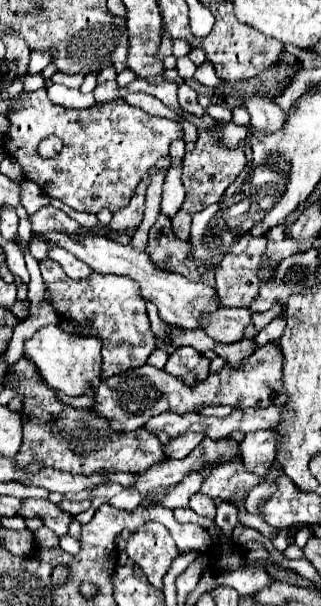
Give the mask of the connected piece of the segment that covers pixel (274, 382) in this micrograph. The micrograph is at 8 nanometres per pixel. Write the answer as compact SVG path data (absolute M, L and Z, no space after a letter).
M268 342L262 348L258 348L256 354L252 354L252 358L244 362L244 366L240 368L224 366L214 374L208 374L208 378L196 380L192 386L188 386L182 378L174 378L166 370L158 370L154 366L144 364L102 380L100 386L92 390L92 400L94 400L92 412L98 414L98 418L108 420L110 428L116 432L132 432L144 426L150 416L164 412L176 412L184 416L188 412L200 412L206 406L218 406L218 404L228 404L238 410L256 408L256 406L258 408L284 406L288 394L282 382L282 368L284 368L284 356L274 342Z

